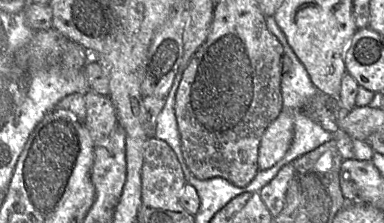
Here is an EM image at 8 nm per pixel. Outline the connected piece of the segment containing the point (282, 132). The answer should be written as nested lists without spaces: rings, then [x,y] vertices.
[[[283,110],[265,130],[258,154],[259,170],[267,170],[277,164],[288,151],[294,135],[292,111]]]

